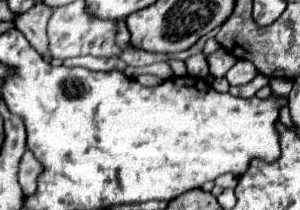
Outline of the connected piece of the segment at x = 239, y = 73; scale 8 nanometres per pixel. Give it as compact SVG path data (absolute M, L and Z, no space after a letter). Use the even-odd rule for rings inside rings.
M238 60L226 74L226 80L230 86L242 86L242 84L248 84L250 80L254 80L256 76L256 68L252 62L248 60Z

